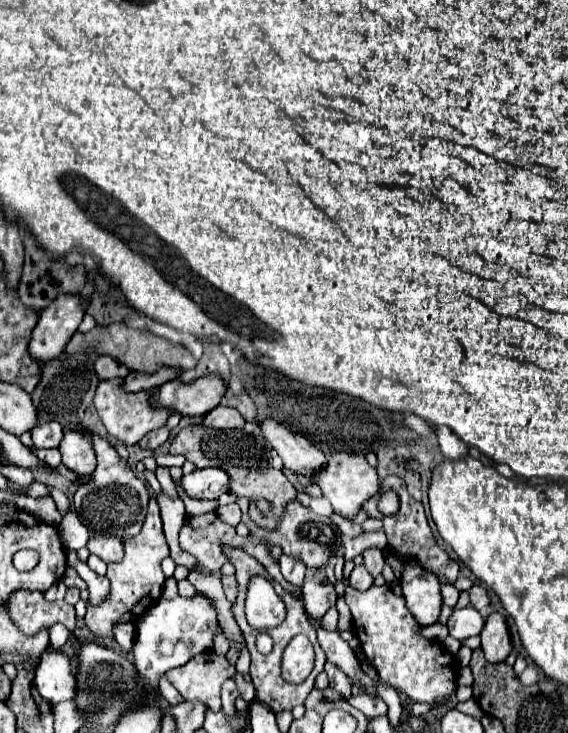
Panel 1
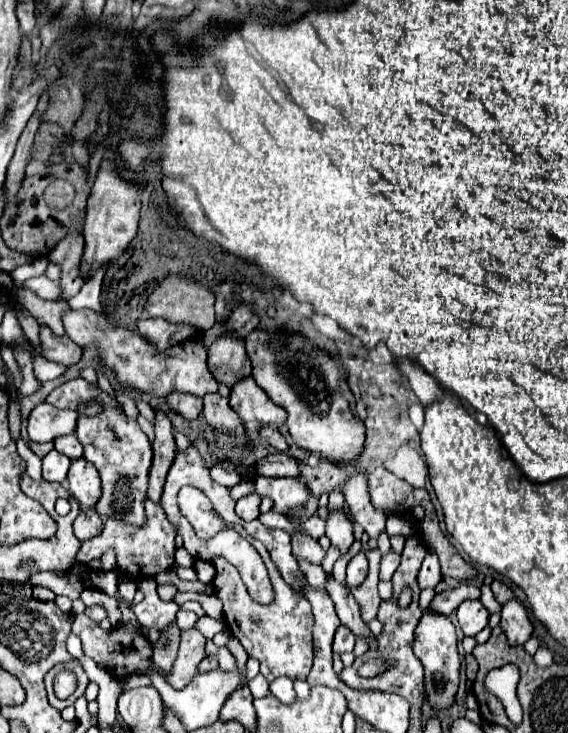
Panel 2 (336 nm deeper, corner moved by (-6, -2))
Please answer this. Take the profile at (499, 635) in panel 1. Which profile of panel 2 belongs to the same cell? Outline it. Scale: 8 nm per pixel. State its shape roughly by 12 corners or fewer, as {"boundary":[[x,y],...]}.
{"boundary":[[523,603],[503,605],[501,629],[511,645],[523,645],[533,625]]}

